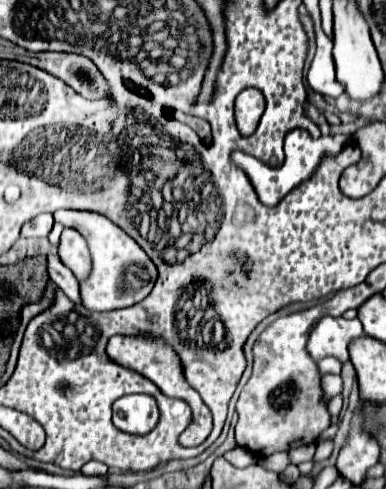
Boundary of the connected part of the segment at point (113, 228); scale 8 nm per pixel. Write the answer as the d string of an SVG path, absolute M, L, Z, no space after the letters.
M56 211L54 221L62 223L64 227L76 229L88 241L92 269L90 275L80 281L80 299L90 311L112 311L130 307L150 293L158 277L156 265L142 251L142 247L108 217L92 211Z

